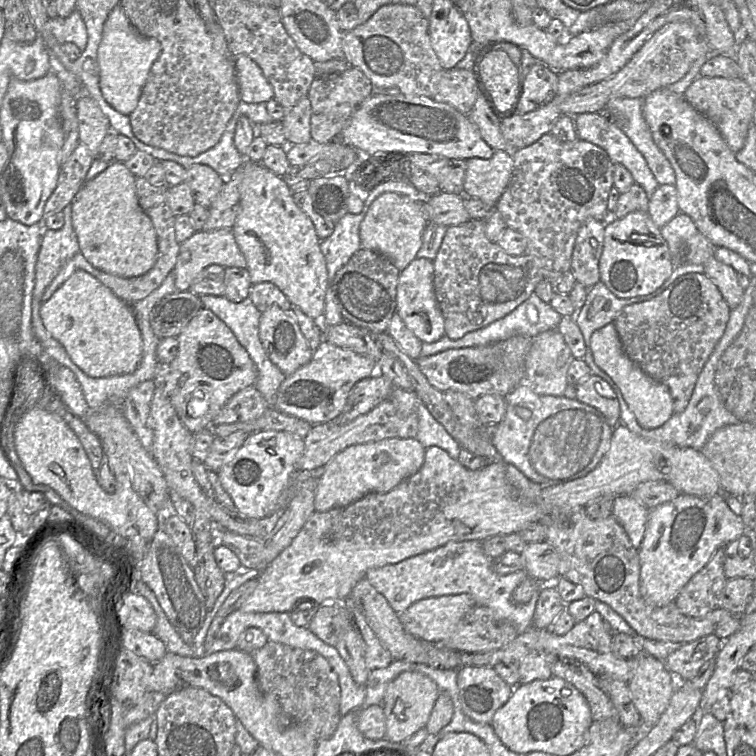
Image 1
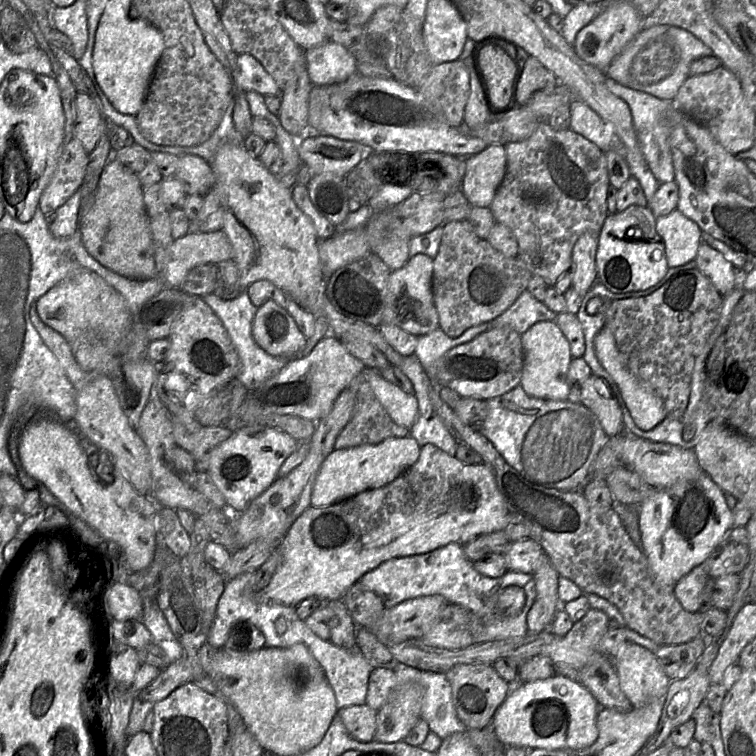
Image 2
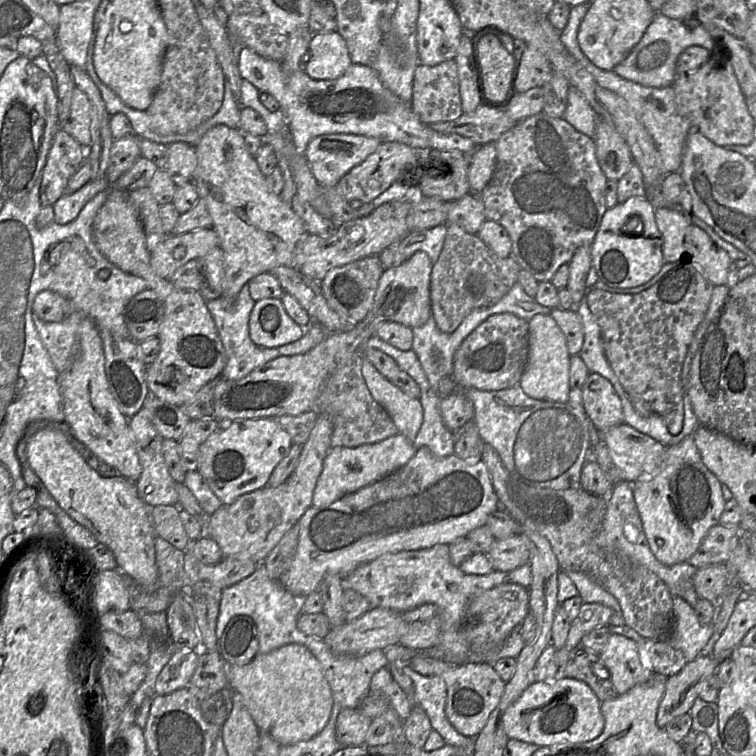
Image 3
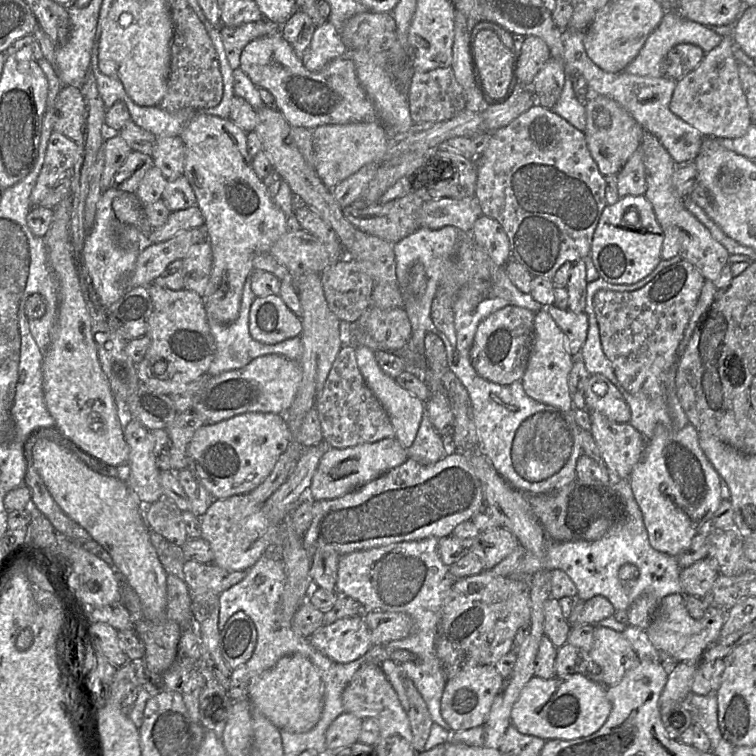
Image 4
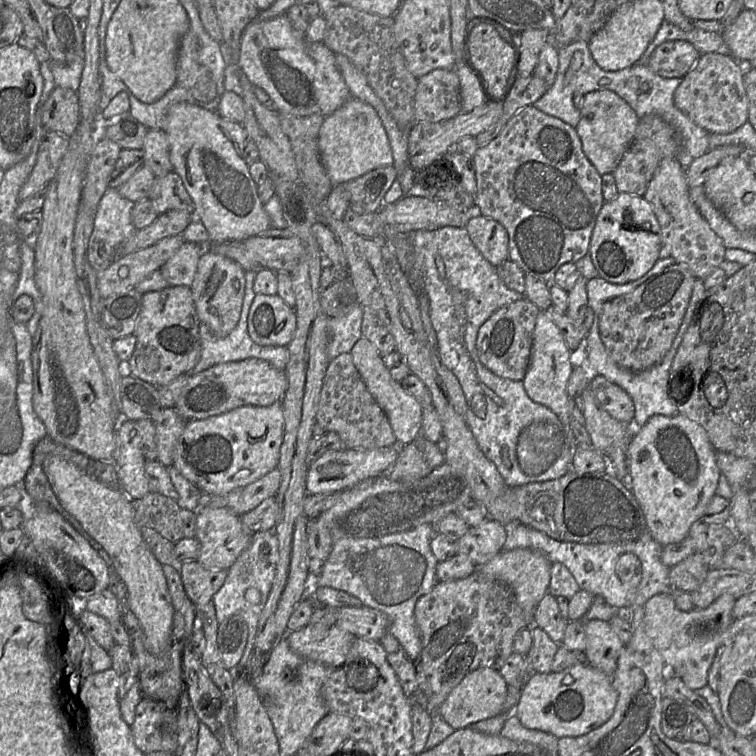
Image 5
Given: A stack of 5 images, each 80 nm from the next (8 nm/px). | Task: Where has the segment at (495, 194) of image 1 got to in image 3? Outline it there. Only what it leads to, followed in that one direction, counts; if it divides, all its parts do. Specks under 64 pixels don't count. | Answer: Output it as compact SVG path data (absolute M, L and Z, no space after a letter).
M487 143L472 158L468 168L470 194L480 195L486 187L496 167L496 144Z

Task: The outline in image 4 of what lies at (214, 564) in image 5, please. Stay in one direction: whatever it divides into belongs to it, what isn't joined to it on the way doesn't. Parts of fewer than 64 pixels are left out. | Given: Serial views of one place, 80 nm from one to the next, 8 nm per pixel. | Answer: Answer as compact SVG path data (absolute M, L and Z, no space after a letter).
M248 494L215 498L200 516L201 537L213 551L213 563L227 570L245 570L253 566L272 544L278 542L279 524L272 523L262 510L263 504L253 502Z

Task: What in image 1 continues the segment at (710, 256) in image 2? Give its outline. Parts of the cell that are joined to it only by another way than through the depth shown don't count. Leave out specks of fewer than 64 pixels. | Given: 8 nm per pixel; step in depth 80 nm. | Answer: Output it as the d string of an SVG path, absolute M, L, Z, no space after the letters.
M711 257L703 265L703 272L718 287L731 310L742 302L745 289L739 284L737 272L731 266Z

